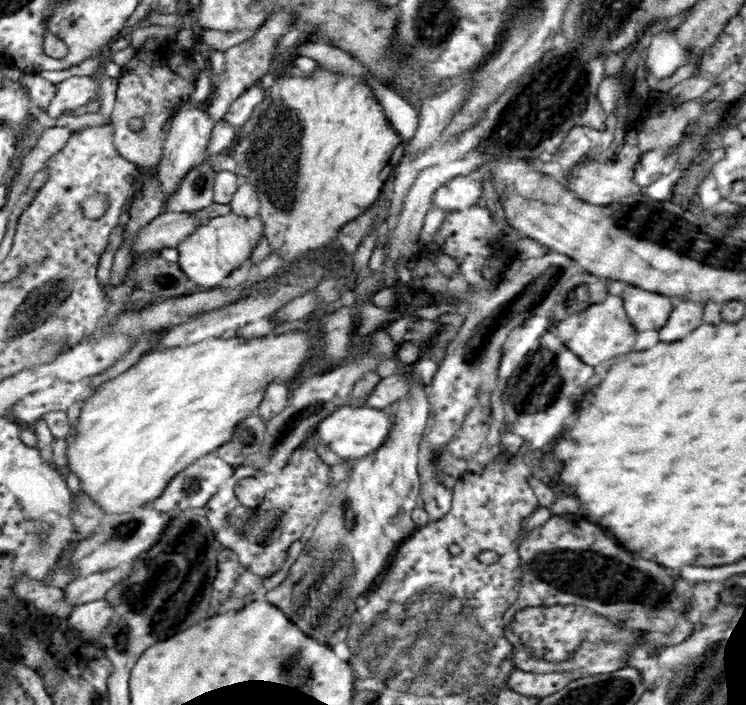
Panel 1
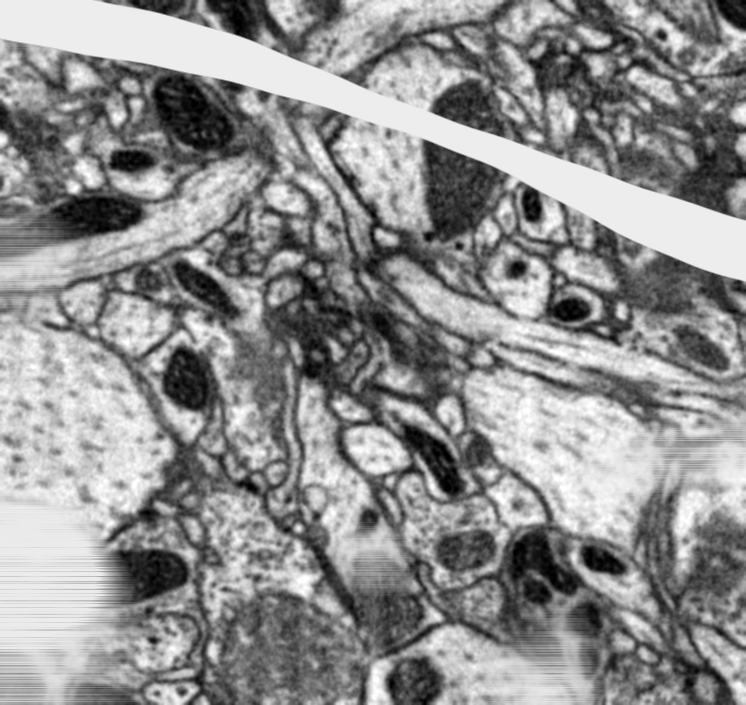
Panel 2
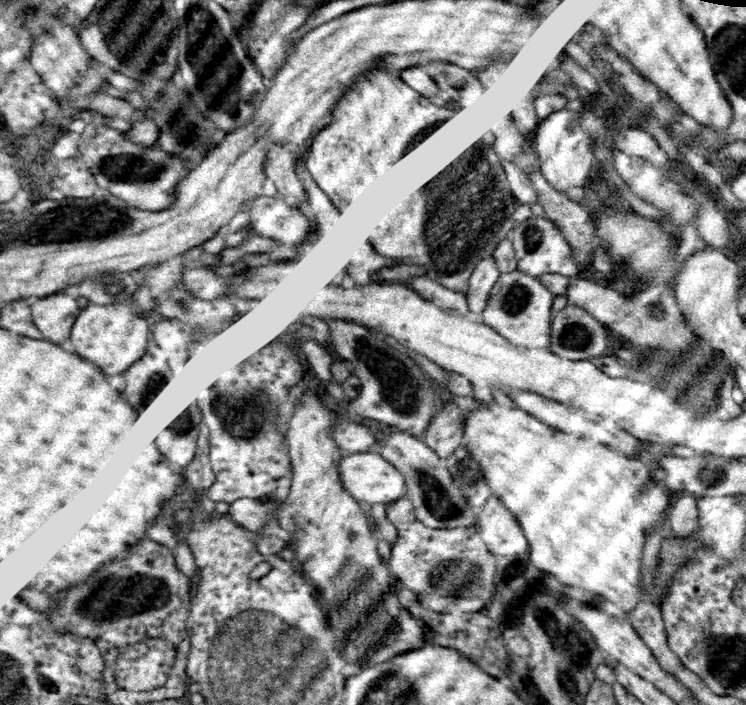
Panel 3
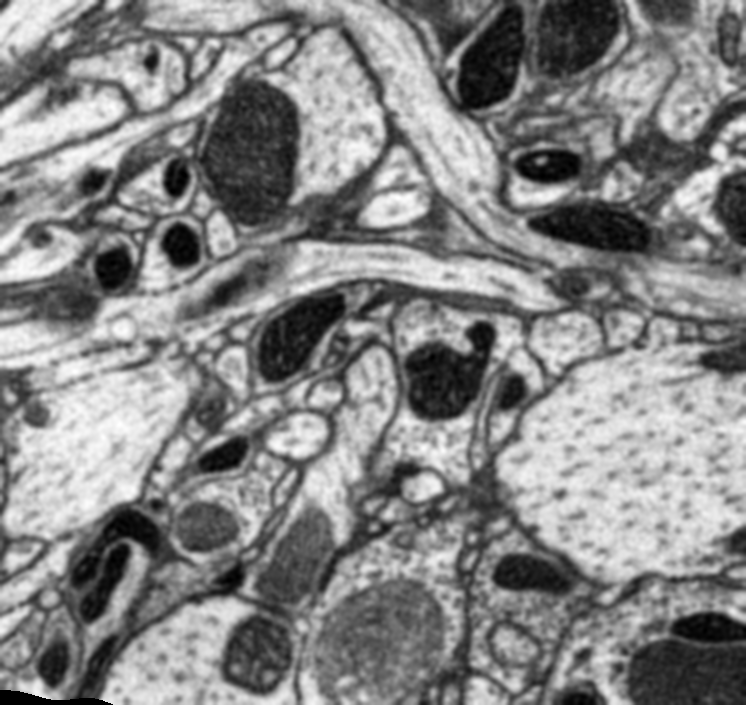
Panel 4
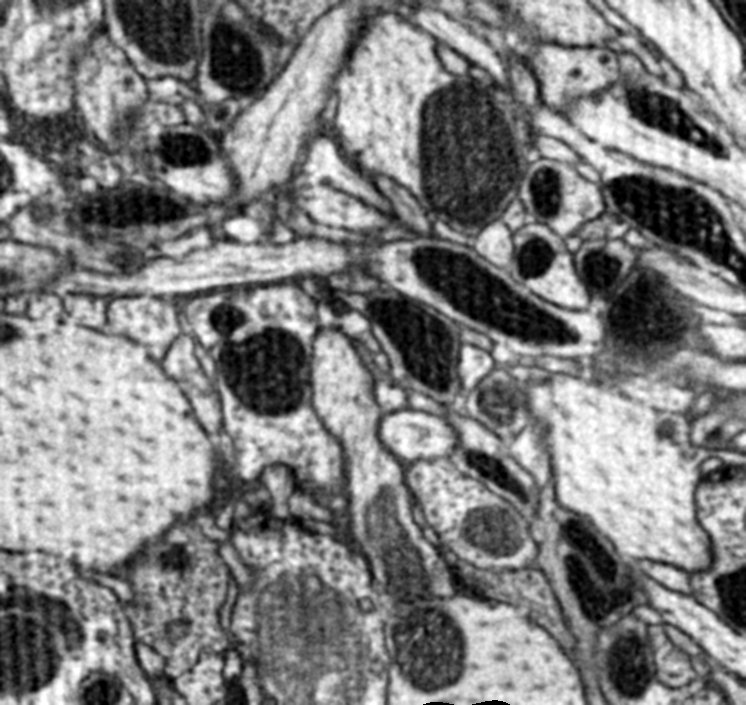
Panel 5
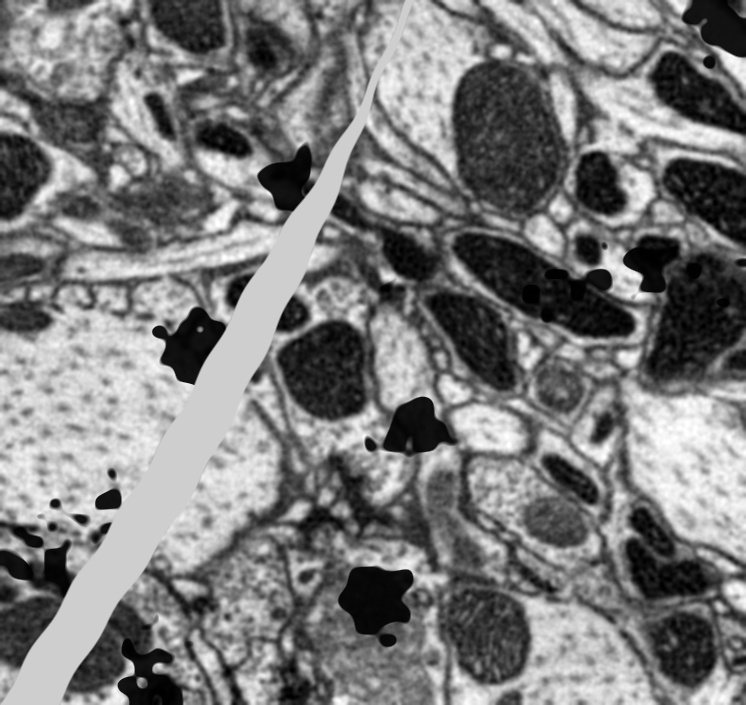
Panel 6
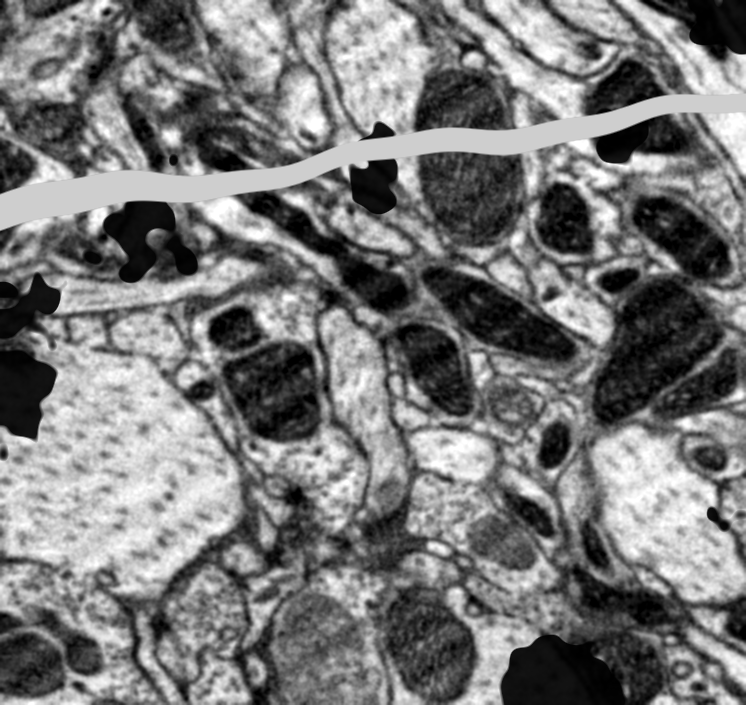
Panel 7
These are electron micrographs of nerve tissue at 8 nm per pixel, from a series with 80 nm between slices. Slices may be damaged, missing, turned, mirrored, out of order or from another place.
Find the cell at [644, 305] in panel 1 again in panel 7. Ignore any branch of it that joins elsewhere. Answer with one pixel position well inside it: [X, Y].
[92, 328]

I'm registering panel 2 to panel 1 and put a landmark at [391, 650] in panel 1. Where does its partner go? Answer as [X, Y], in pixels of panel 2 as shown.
[316, 663]

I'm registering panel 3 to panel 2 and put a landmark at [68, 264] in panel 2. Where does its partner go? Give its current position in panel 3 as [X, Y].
[42, 271]

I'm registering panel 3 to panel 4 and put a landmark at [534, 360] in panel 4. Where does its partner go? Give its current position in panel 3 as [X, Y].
[140, 363]

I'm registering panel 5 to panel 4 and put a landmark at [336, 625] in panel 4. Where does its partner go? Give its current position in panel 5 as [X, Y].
[350, 621]

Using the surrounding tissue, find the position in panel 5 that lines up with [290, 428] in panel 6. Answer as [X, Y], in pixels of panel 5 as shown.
[232, 431]

